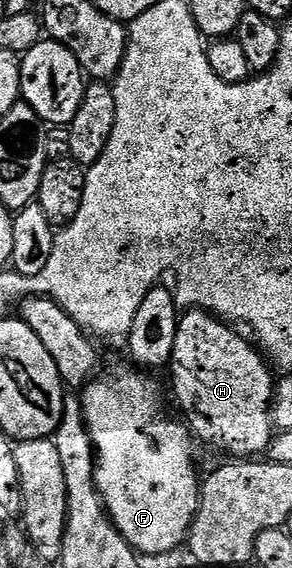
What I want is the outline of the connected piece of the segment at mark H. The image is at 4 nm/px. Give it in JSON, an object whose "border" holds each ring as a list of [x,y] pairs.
{"border":[[[189,308],[180,315],[175,336],[175,352],[171,363],[173,382],[177,385],[177,394],[185,406],[197,413],[197,430],[205,438],[238,459],[261,456],[268,451],[269,443],[275,437],[273,425],[273,391],[275,377],[265,367],[266,359],[259,353],[258,347],[249,342],[221,342],[225,330],[216,317],[210,316],[200,308]]]}

